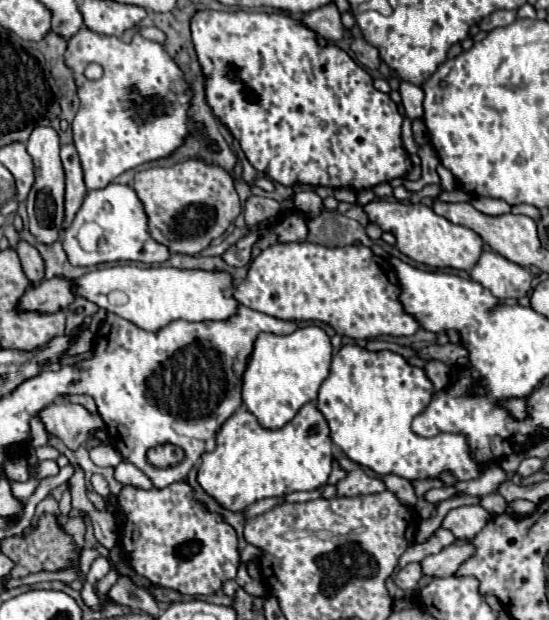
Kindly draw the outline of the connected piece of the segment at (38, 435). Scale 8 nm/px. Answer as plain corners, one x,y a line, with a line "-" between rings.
33,417
33,419
31,419
31,435
29,435
27,443
47,443
47,437
49,437
49,435
47,435
43,423
41,423
37,417

